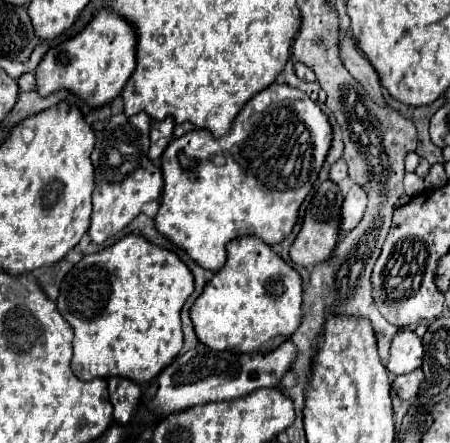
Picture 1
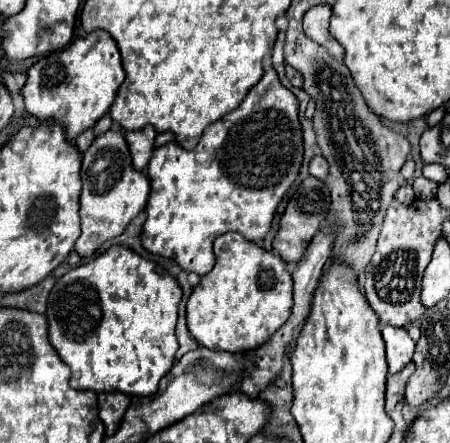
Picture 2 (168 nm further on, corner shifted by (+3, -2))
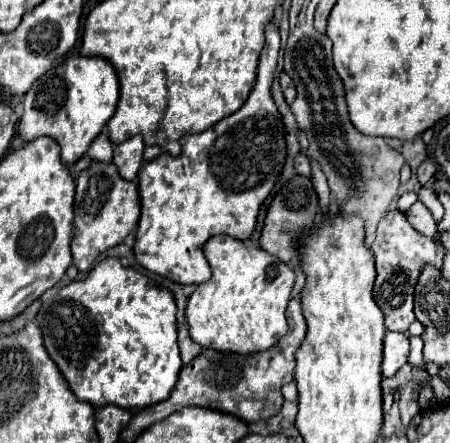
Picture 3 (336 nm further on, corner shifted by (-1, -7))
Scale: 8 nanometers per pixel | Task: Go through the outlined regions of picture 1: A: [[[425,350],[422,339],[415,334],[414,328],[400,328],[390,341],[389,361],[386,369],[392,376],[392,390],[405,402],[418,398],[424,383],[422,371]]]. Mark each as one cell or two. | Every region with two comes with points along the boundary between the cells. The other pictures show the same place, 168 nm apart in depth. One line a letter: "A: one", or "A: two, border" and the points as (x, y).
A: two, border (421, 368), (419, 367), (411, 372), (398, 374), (393, 377)

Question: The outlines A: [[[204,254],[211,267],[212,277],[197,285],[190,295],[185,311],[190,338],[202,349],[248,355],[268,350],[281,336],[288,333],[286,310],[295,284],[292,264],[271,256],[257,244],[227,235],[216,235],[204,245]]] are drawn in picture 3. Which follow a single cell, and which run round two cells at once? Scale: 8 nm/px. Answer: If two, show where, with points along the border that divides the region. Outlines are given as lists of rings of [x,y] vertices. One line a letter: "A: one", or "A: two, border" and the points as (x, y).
A: one

